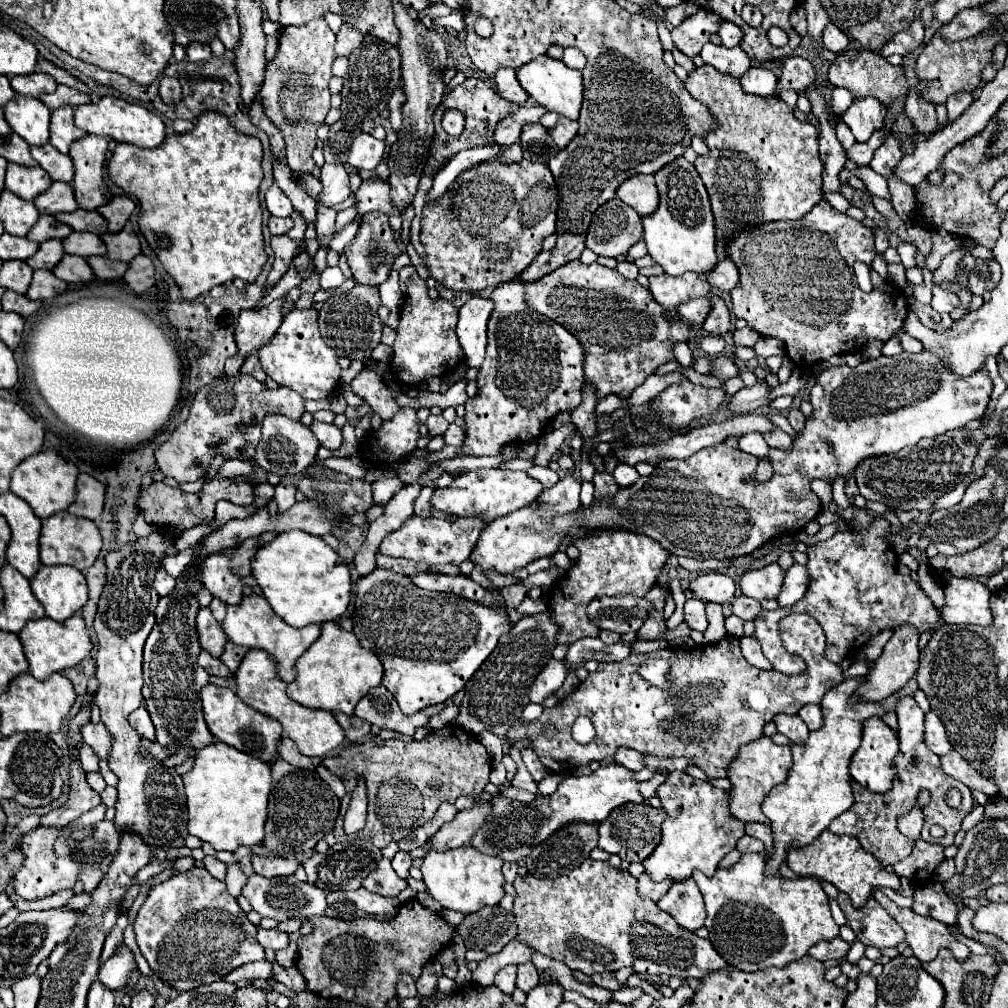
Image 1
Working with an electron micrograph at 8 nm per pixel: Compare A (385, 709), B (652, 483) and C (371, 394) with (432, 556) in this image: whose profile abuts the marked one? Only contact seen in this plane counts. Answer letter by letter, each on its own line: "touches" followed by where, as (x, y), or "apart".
A: apart
B: touches (478, 539)
C: apart

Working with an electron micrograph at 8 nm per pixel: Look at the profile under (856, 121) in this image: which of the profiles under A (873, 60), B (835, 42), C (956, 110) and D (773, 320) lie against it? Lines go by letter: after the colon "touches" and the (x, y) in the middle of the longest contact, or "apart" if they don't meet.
A: touches (873, 97)
B: apart
C: apart
D: apart

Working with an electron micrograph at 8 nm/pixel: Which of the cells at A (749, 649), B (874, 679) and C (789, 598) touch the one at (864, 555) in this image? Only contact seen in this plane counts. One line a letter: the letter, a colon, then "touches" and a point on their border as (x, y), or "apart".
A: touches (763, 653)
B: touches (909, 624)
C: touches (805, 590)

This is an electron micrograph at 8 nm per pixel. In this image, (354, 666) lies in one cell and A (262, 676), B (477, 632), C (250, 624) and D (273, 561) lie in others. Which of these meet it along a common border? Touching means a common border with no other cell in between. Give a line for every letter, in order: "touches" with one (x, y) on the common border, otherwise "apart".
A: touches (304, 705)
B: touches (371, 651)
C: touches (303, 653)
D: touches (328, 621)

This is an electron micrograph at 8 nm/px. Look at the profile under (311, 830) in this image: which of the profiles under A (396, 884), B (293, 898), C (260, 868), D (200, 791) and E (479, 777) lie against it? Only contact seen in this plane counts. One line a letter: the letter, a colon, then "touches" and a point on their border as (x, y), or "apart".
A: apart
B: apart
C: touches (280, 856)
D: touches (267, 804)
E: touches (337, 814)

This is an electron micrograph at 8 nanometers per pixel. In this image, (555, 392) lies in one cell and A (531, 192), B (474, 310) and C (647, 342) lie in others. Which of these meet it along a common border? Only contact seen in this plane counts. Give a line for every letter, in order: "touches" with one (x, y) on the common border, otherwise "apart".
A: touches (505, 281)
B: touches (486, 332)
C: touches (559, 325)

